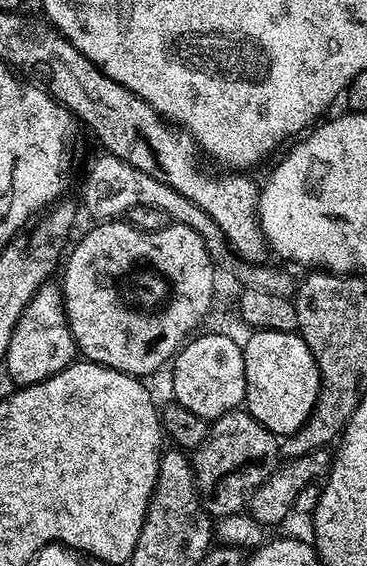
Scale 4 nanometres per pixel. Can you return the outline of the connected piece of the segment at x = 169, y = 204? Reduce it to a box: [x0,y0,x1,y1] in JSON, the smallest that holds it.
[82,155,296,297]

